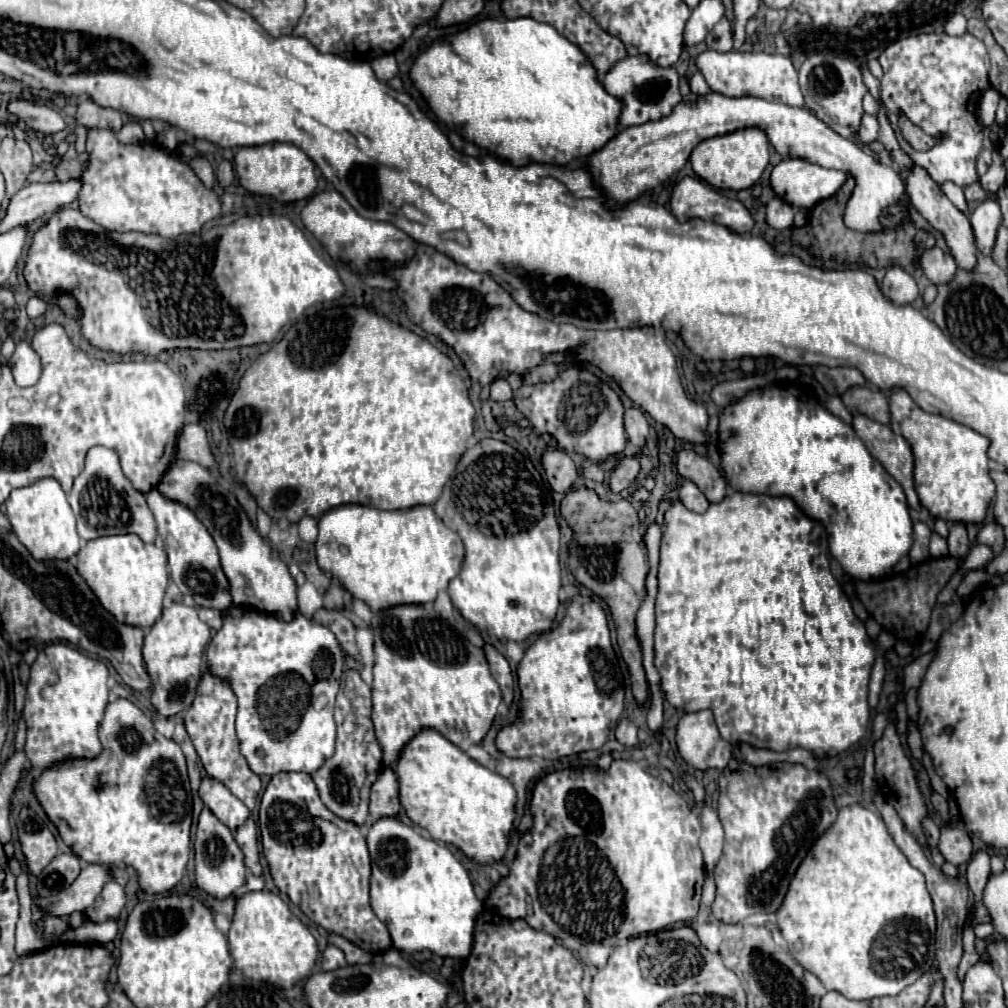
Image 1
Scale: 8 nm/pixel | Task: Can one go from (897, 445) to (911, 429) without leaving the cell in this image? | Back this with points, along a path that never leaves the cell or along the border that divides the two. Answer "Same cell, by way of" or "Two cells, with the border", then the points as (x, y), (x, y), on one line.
Two cells, with the border (890, 425), (898, 435), (902, 435), (902, 437), (905, 437), (910, 442), (915, 463), (913, 472), (915, 488), (923, 507)

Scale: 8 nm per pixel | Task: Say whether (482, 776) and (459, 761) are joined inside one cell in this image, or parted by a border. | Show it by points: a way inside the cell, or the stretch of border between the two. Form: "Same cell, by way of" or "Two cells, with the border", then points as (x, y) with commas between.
Same cell, by way of (469, 772)

